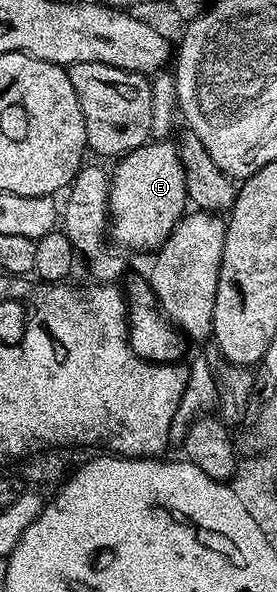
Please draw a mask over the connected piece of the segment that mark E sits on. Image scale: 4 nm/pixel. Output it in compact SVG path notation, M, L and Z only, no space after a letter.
M150 140L135 148L129 154L121 155L117 166L111 170L109 179L109 221L107 234L121 246L129 250L156 251L171 236L178 222L187 213L187 195L185 193L185 173L181 163L181 153L169 140Z

